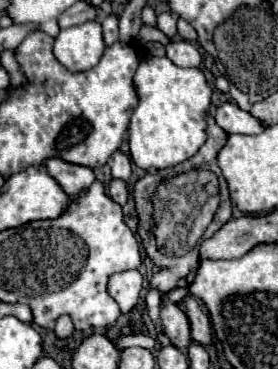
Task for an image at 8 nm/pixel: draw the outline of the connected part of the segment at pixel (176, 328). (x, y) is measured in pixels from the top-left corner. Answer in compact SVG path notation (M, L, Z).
M170 302L160 308L160 316L162 316L164 332L170 338L172 346L176 346L178 350L186 350L192 344L188 314L184 310L180 310L178 304Z

